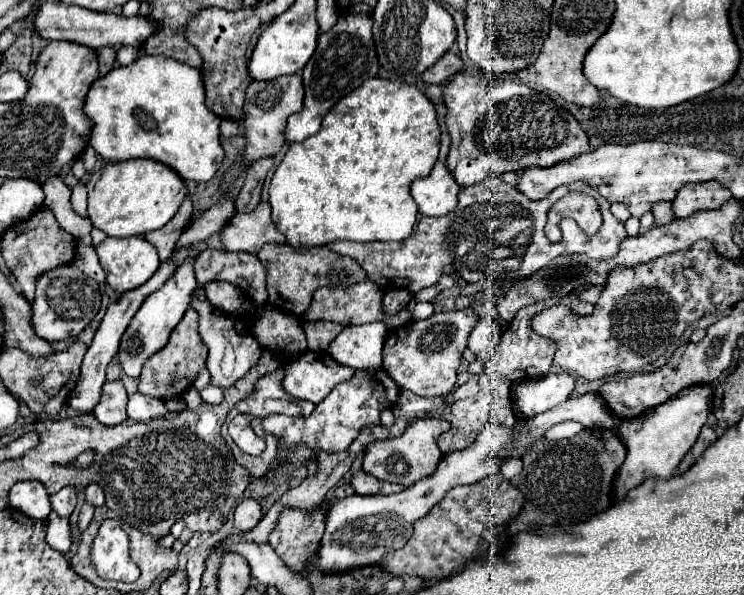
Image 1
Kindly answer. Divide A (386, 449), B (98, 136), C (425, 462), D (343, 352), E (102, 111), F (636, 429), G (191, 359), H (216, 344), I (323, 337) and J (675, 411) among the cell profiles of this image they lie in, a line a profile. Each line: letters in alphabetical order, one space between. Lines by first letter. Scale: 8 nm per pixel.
A C
B E
D
F J
G
H
I

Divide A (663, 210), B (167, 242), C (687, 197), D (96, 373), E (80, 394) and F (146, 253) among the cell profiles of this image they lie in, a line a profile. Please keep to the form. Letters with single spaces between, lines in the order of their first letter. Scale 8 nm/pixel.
A
B
C
D E
F

